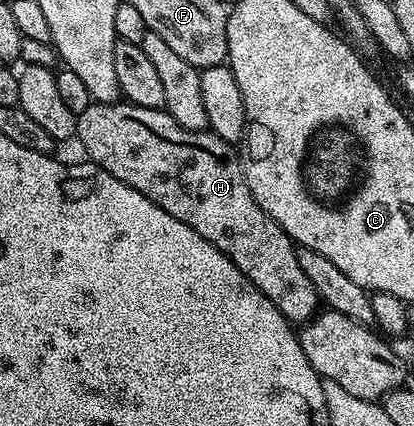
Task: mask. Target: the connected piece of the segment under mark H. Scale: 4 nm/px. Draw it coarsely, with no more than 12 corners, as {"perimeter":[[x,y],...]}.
{"perimeter":[[164,109],[77,114],[92,164],[199,231],[288,321],[319,309],[238,150]]}

